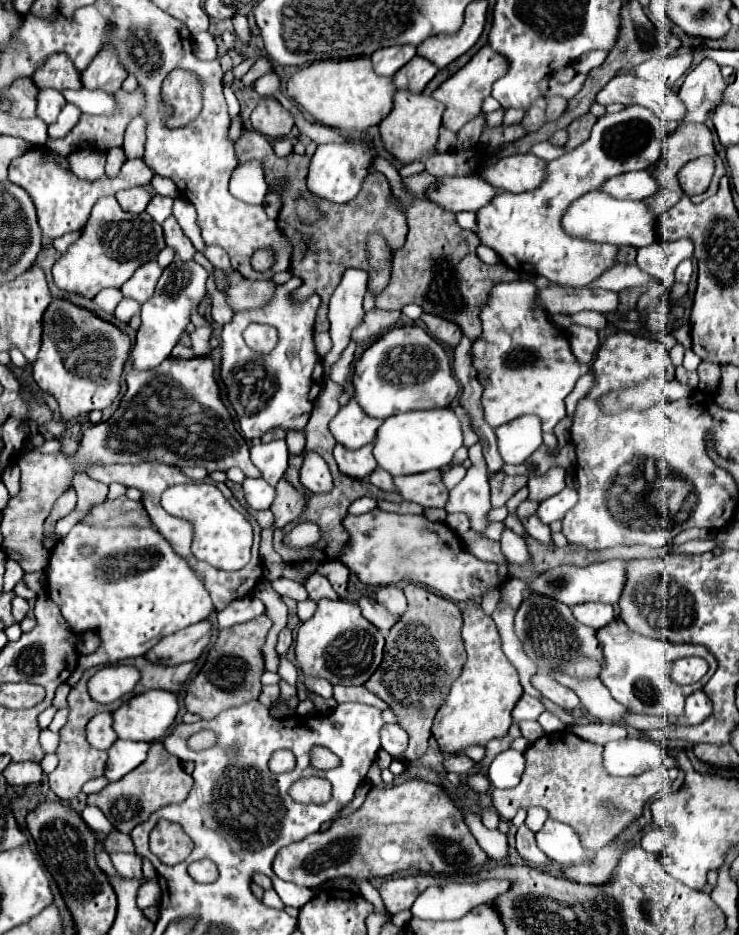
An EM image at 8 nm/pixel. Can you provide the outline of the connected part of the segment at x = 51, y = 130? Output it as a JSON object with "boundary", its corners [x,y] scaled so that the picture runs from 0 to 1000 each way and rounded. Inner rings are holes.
{"boundary":[[[89,111],[89,113],[84,116],[78,128],[65,135],[65,145],[68,145],[68,148],[84,148],[84,145],[89,145],[89,143],[97,139],[97,135],[106,130],[108,122],[111,122],[111,120],[108,120],[100,111]]]}

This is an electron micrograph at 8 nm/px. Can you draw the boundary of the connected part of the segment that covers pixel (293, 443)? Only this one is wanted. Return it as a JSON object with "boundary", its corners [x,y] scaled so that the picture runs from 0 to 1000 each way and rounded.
{"boundary":[[[392,462],[392,464],[387,464],[387,475],[390,475],[390,486],[392,488],[403,488],[403,486],[409,486],[409,481],[411,481],[411,475],[414,475],[414,466],[411,466],[411,462],[406,464],[406,462]]]}

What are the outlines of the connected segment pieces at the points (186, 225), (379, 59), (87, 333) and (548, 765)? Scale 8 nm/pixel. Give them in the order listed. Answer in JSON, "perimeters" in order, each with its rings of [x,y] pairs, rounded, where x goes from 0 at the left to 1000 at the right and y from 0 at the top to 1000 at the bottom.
{"perimeters":[[[[238,212],[235,214],[235,231],[241,233],[241,237],[246,240],[246,246],[249,250],[260,257],[260,261],[265,265],[279,265],[273,252],[271,252],[271,246],[268,246],[268,240],[265,240],[265,225],[257,216],[252,216],[249,212]]],[[[528,49],[509,53],[501,64],[506,71],[506,77],[512,81],[533,81],[549,66],[555,66],[563,60],[560,49]]],[[[70,319],[57,340],[57,370],[51,383],[43,387],[49,411],[78,428],[81,441],[95,453],[119,445],[124,439],[146,436],[162,419],[165,394],[176,381],[179,366],[173,357],[124,332],[87,319]]],[[[760,783],[752,791],[747,785],[733,787],[728,794],[717,796],[709,811],[712,824],[704,839],[696,845],[666,847],[671,868],[682,877],[693,877],[701,862],[733,862],[744,868],[744,875],[774,883],[788,896],[788,903],[804,911],[834,898],[853,881],[858,881],[869,873],[871,860],[904,839],[904,830],[896,824],[880,824],[847,832],[820,828],[812,817],[815,798],[793,794],[774,783]]]]}

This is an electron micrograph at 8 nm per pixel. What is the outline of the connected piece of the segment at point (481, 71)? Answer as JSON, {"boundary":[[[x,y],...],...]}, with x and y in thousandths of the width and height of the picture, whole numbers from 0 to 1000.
{"boundary":[[[655,49],[655,51],[650,51],[650,53],[639,60],[639,64],[636,64],[628,73],[622,73],[622,75],[620,75],[614,81],[609,81],[595,94],[590,94],[590,96],[585,98],[585,103],[587,103],[590,107],[595,107],[598,111],[604,111],[604,118],[601,118],[601,135],[606,135],[609,139],[620,141],[631,130],[636,130],[636,128],[652,118],[652,109],[655,109],[658,103],[663,103],[666,90],[668,90],[674,83],[679,83],[679,79],[685,79],[687,71],[690,71],[690,68],[685,66],[685,62],[674,60],[674,56],[668,56],[663,49]]]}

